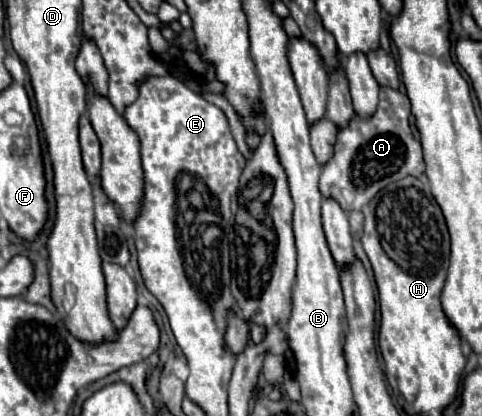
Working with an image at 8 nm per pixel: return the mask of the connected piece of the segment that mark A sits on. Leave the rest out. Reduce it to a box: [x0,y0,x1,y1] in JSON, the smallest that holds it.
[320,87,424,211]

